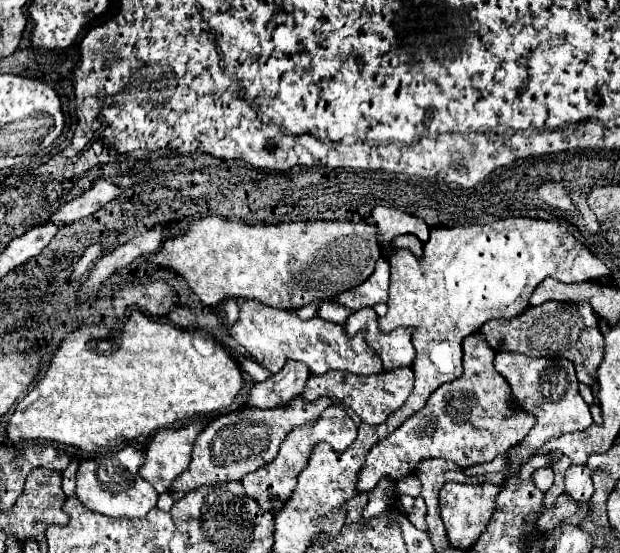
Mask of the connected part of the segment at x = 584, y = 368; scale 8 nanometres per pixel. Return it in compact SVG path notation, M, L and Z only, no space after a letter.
M545 302L541 306L529 306L525 312L511 320L485 322L479 328L479 334L485 336L487 344L493 350L517 352L531 358L567 358L569 362L573 362L579 382L585 382L587 386L595 384L595 372L603 360L603 336L599 332L597 316L593 314L593 308L589 304Z

